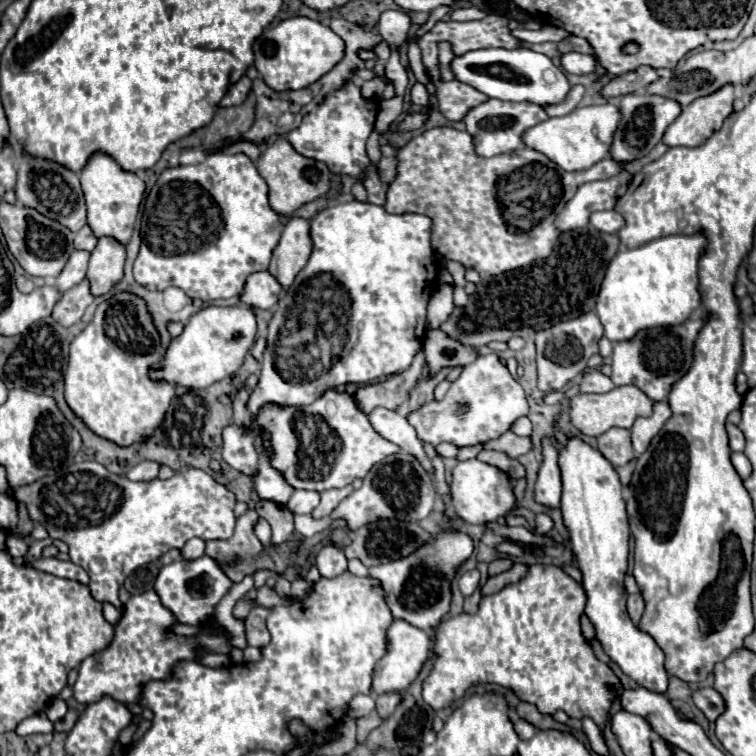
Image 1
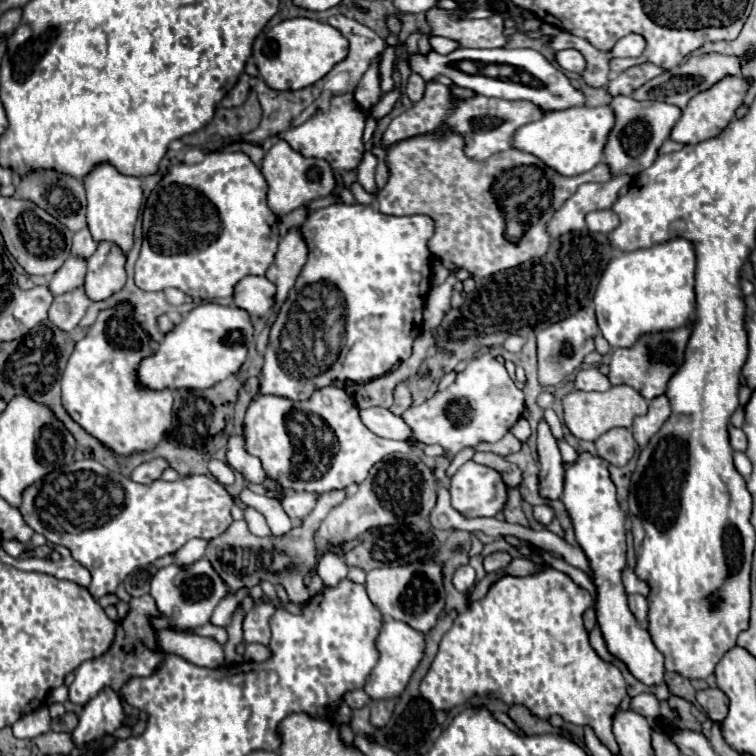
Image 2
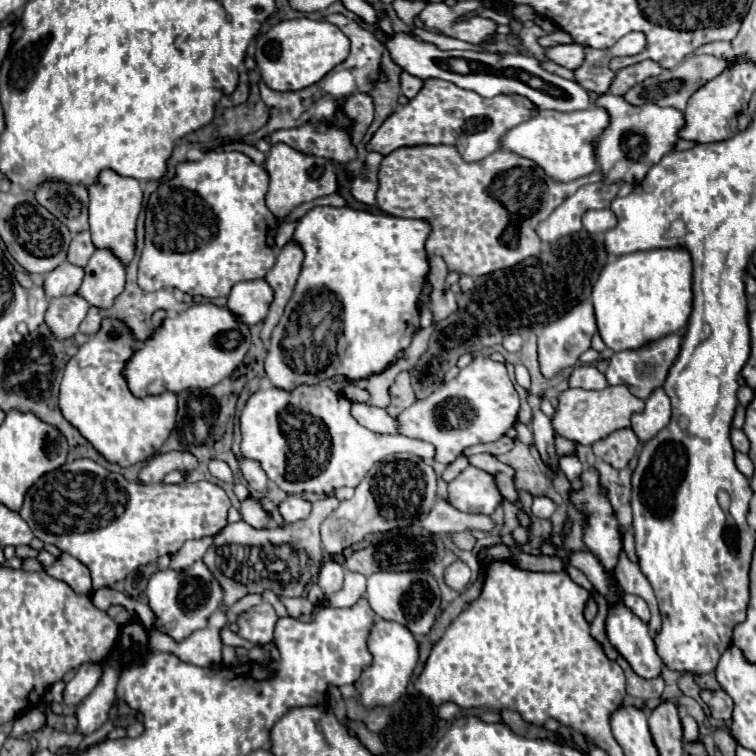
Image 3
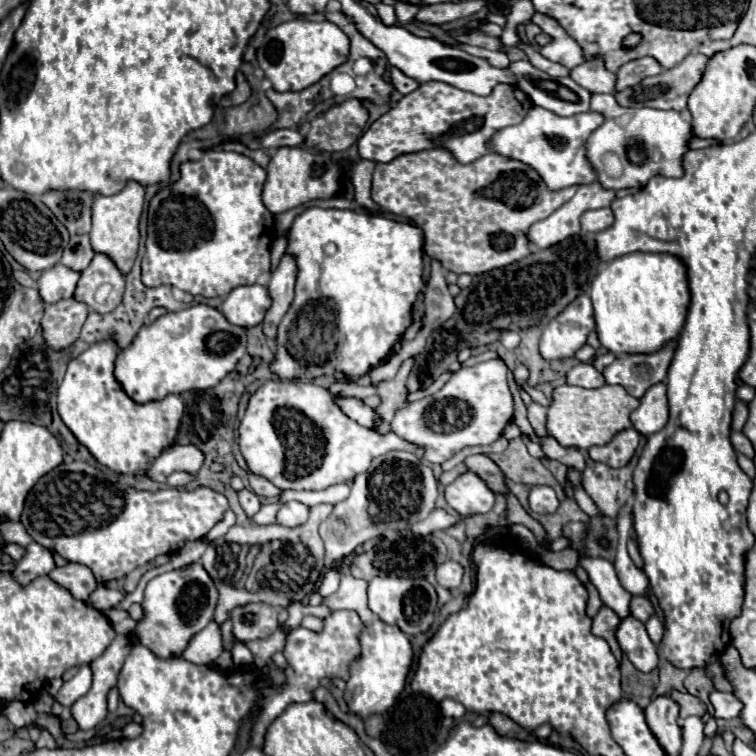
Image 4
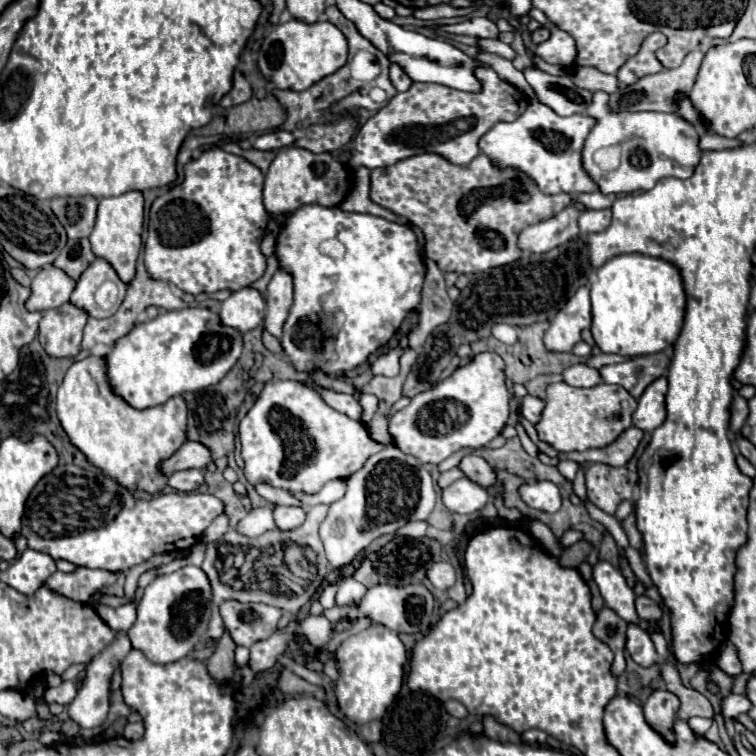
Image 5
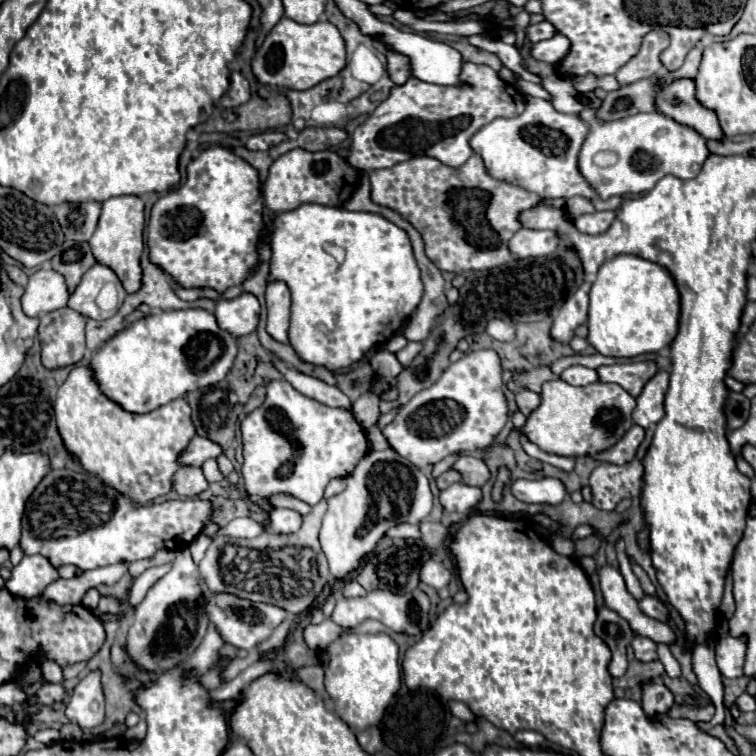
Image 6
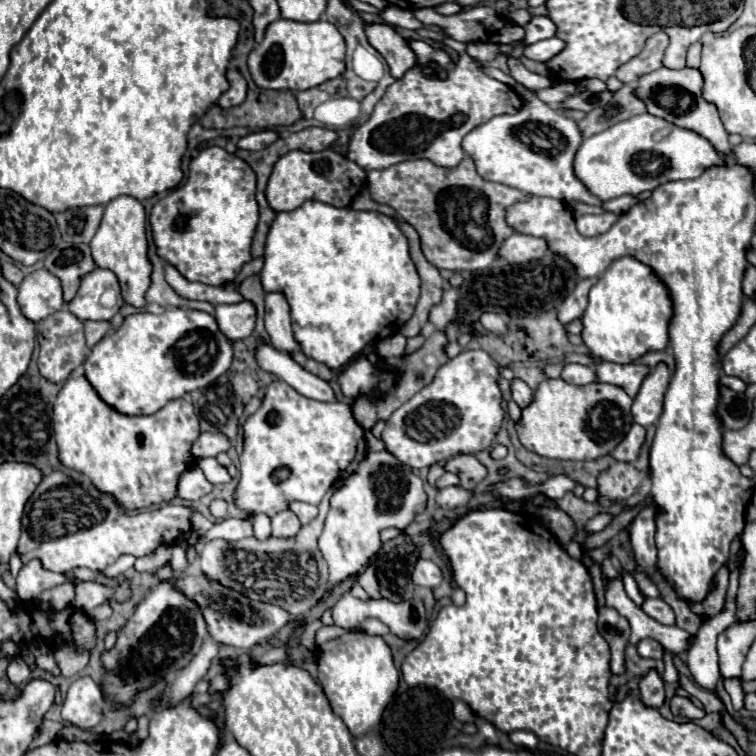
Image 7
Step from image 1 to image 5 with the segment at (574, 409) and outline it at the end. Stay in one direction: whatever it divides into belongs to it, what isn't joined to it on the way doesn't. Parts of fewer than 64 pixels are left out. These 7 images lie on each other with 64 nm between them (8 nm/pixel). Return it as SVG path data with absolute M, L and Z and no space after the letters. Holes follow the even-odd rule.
M566 382L548 386L546 408L542 420L536 424L538 436L552 444L558 452L584 452L588 448L604 448L612 444L624 430L632 426L632 412L636 410L636 398L632 398L622 386L598 384L594 388L574 388Z

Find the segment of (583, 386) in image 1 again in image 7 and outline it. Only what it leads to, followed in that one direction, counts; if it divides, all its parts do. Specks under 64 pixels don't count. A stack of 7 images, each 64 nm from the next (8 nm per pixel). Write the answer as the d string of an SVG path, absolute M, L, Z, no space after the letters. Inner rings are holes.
M568 364L562 370L562 378L568 384L590 384L590 382L596 382L594 368L588 368L588 366L582 366L582 364Z

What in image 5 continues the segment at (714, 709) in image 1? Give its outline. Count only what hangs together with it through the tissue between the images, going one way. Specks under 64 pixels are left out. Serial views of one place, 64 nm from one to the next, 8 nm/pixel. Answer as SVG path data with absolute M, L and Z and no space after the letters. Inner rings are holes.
M728 694L720 698L720 714L724 718L736 718L742 712L750 710L750 702L740 694Z

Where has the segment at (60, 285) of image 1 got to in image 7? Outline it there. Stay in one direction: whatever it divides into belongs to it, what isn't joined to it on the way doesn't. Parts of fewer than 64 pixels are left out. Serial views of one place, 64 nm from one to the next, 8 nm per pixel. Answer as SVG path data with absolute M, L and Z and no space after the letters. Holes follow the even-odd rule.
M46 268L28 274L18 286L18 304L22 314L32 322L40 322L42 318L62 310L66 302L62 298L60 278L52 276Z

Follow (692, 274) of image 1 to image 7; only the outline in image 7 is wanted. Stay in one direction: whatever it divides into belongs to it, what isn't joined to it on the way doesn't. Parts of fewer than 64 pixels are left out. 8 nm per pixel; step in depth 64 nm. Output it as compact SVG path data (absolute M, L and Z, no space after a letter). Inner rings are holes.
M632 256L614 260L590 290L590 302L582 316L582 340L590 352L606 362L628 364L650 350L668 346L668 326L674 306L670 290L654 270Z

